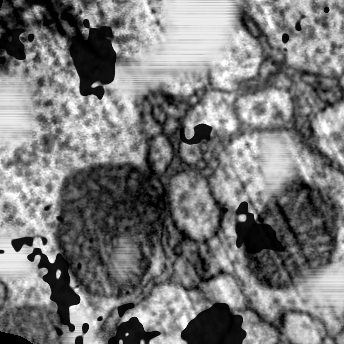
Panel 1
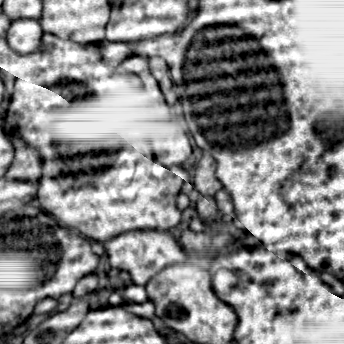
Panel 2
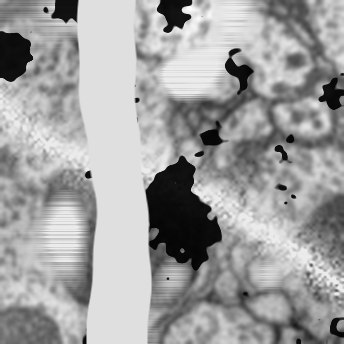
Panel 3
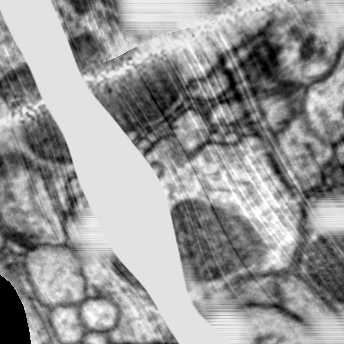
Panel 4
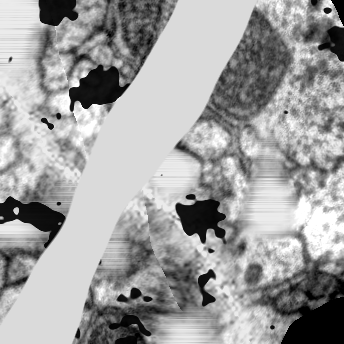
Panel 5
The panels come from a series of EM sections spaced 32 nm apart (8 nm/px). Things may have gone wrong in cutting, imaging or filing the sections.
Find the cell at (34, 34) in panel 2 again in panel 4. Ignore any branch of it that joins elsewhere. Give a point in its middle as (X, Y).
(99, 313)

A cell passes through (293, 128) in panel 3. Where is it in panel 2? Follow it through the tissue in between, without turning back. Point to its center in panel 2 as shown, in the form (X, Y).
(144, 253)

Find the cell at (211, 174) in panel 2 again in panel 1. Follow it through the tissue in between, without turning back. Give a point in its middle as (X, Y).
(160, 151)

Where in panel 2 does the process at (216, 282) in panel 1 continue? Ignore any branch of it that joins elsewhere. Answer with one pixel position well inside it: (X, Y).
(114, 54)

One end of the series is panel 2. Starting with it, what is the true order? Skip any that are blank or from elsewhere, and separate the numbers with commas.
2, 4, 5, 3, 1

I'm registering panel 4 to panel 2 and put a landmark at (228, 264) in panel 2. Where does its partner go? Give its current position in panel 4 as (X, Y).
(296, 67)

